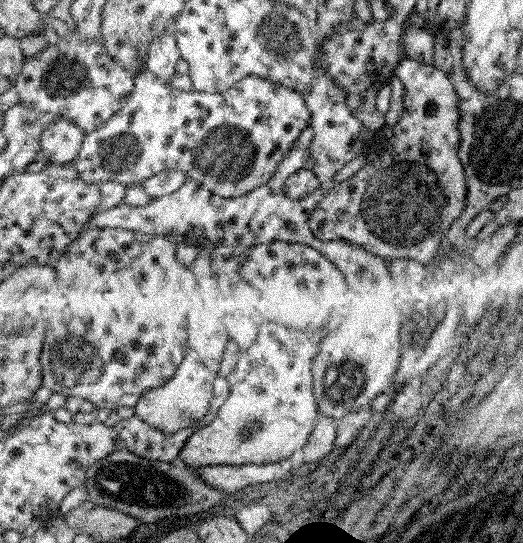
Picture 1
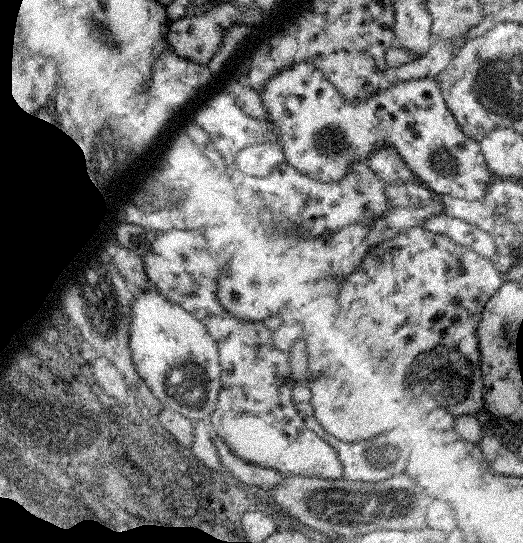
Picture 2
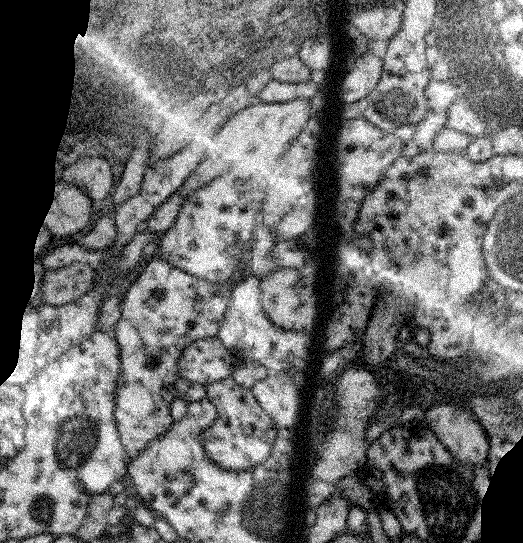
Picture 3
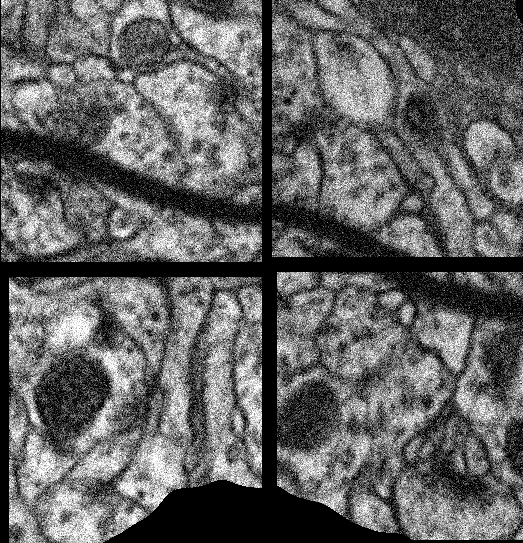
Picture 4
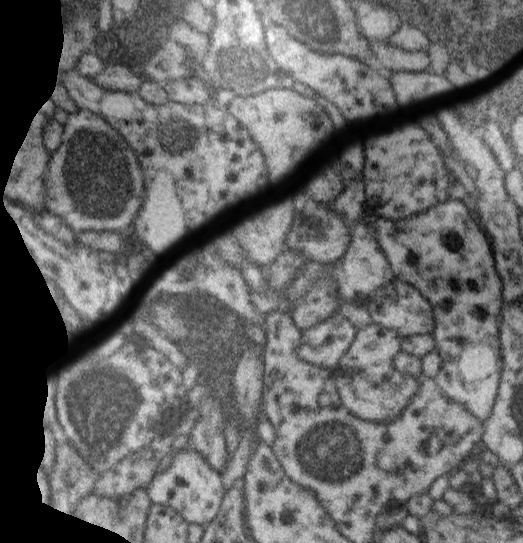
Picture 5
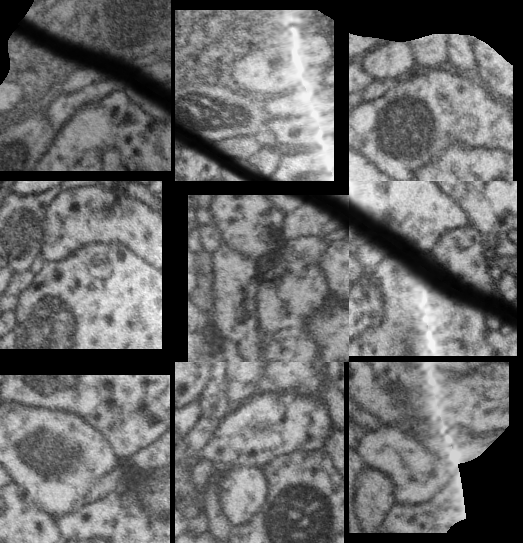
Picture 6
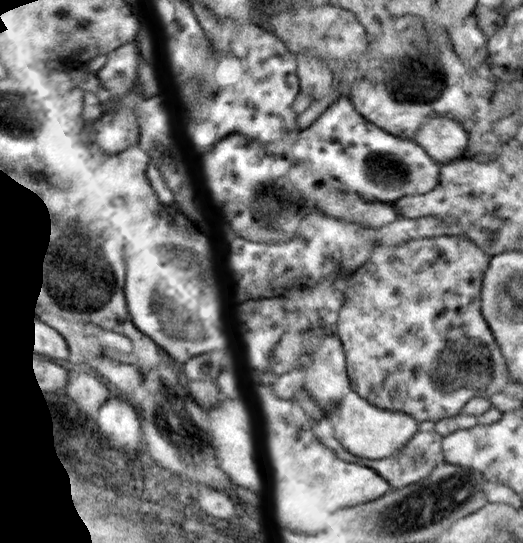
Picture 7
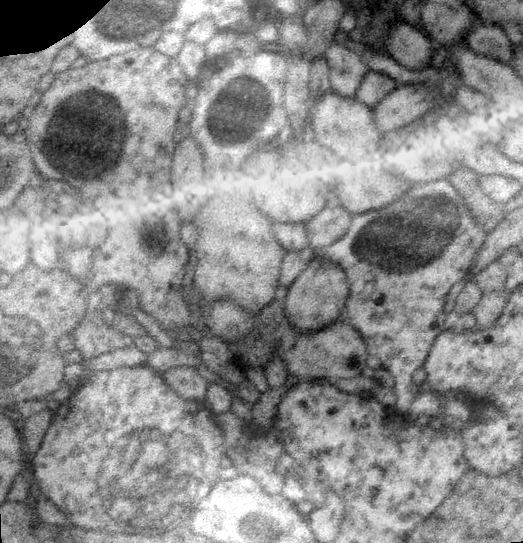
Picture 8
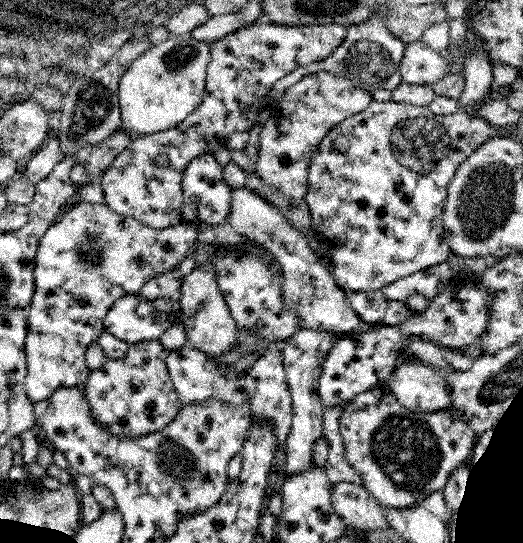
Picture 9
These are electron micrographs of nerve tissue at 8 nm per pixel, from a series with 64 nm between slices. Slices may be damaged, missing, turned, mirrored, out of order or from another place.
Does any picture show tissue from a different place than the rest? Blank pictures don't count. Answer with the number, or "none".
8

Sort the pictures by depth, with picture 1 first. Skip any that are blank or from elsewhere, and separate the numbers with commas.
1, 7, 2, 6, 9, 4, 5, 3

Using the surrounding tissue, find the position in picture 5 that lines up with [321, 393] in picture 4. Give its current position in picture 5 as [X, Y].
[342, 433]

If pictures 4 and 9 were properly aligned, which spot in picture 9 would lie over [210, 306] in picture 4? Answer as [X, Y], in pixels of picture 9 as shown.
[283, 366]

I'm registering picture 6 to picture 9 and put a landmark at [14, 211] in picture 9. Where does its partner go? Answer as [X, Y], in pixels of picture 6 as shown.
[323, 95]

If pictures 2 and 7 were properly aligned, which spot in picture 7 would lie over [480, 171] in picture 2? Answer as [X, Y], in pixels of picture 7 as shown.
[424, 163]

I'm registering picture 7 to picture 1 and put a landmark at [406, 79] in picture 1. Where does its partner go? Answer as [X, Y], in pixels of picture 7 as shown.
[140, 164]

